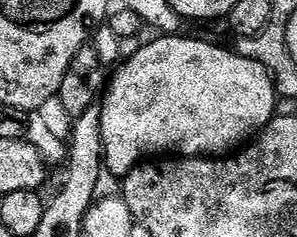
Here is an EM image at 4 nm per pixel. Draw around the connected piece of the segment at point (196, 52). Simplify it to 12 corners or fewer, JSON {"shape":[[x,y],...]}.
{"shape":[[165,34],[100,105],[104,169],[217,158],[274,118],[272,74]]}

